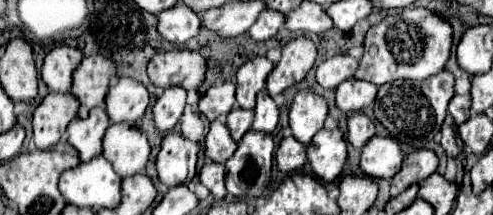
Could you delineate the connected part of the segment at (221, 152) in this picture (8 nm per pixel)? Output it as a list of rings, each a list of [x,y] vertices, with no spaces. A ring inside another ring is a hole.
[[[221,119],[211,121],[209,133],[205,137],[205,159],[215,163],[225,163],[235,153],[237,143],[231,139],[229,129]]]

